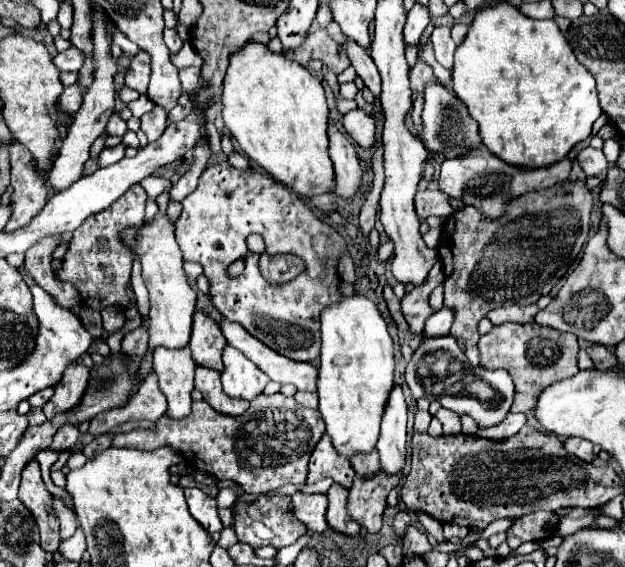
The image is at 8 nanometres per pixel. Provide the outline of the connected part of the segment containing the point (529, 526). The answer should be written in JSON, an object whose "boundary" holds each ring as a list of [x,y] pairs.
{"boundary":[[[547,511],[523,515],[507,531],[507,545],[511,549],[517,549],[525,541],[543,541],[557,531],[557,521],[559,521],[559,517],[555,513],[547,513]]]}

